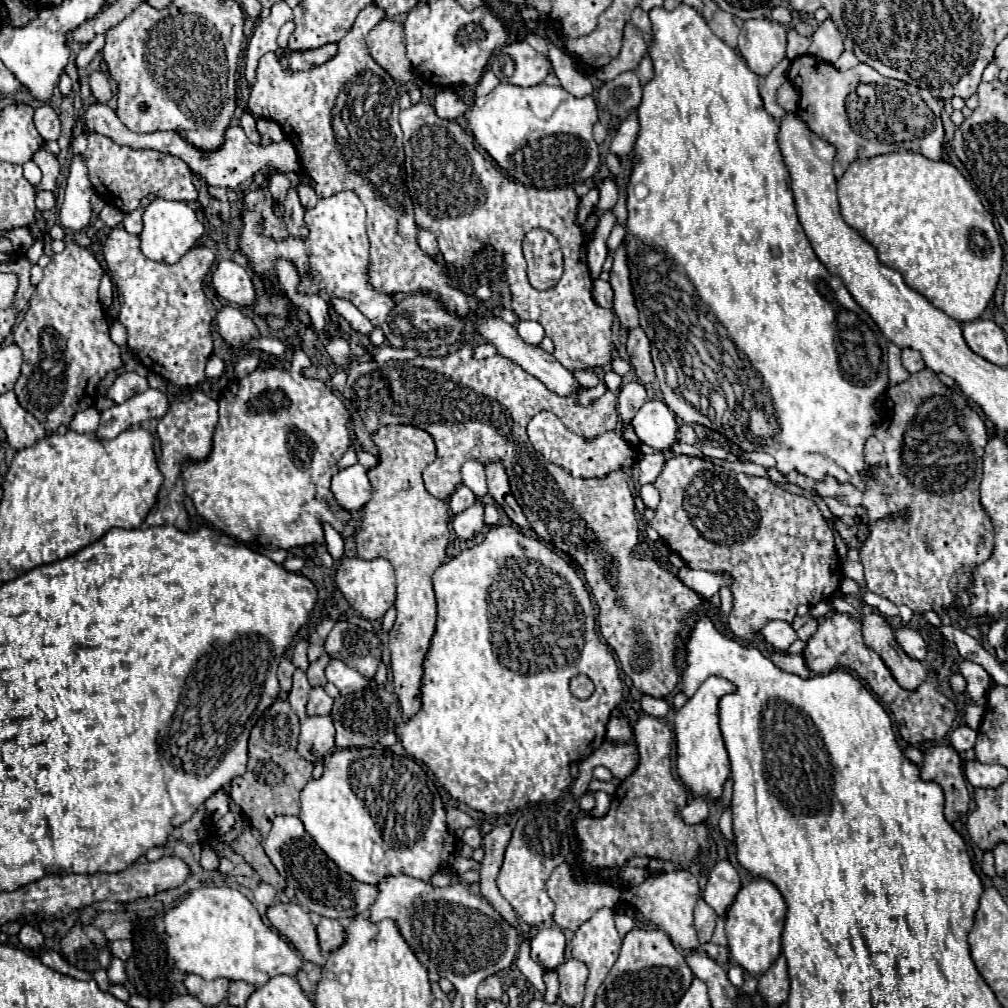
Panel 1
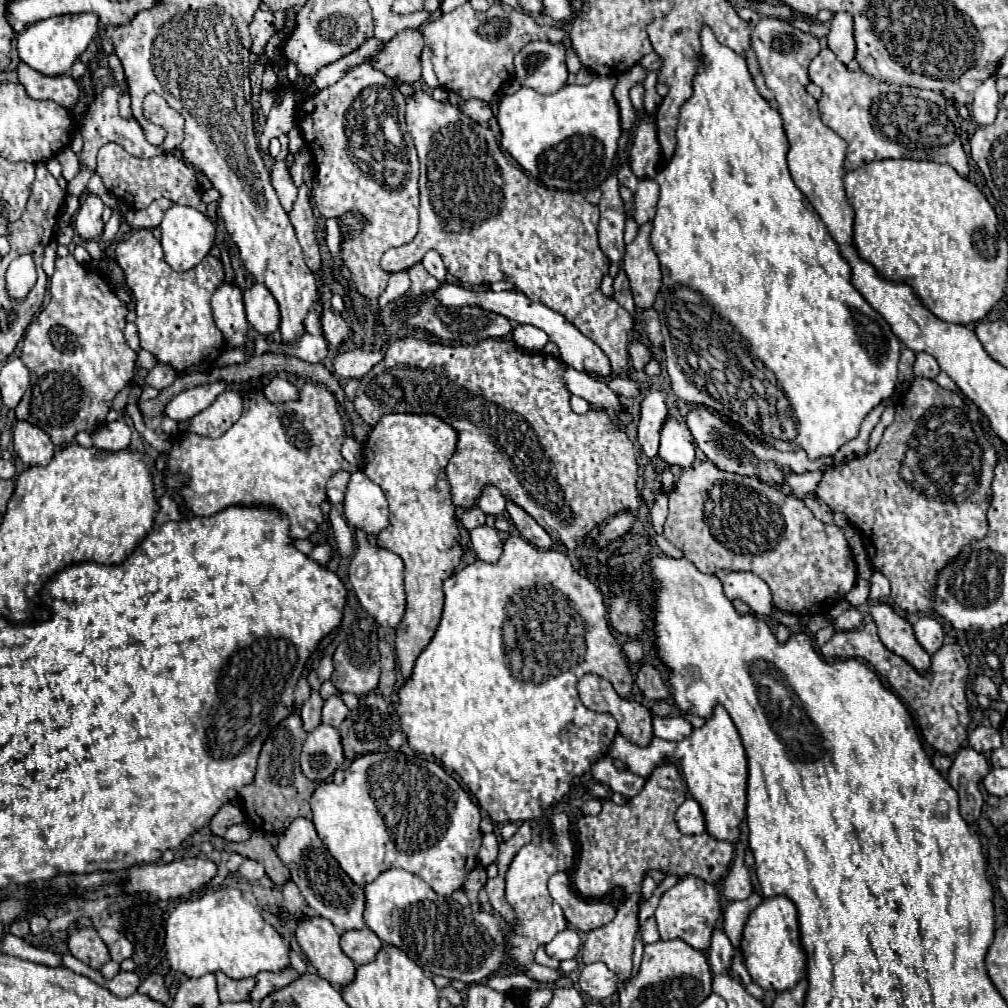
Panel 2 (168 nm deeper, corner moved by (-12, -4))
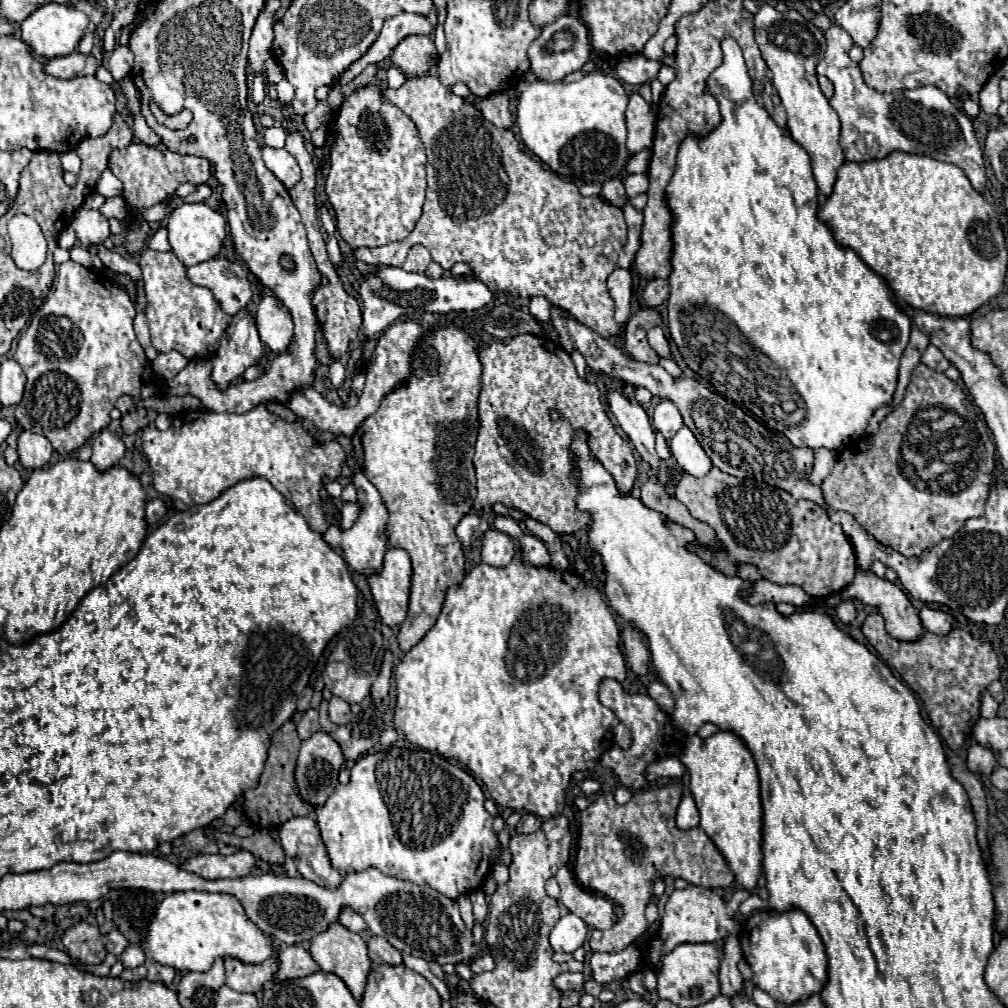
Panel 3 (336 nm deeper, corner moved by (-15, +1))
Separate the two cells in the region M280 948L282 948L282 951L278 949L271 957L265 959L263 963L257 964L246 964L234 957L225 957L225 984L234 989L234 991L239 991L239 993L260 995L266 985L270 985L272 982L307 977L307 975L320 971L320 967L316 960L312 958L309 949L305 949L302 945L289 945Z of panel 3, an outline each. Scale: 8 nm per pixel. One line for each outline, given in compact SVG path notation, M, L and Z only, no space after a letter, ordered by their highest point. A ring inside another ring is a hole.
M289 945L280 948L282 951L278 949L279 969L273 982L307 977L307 975L320 971L320 967L312 958L309 949L305 949L302 945Z
M278 951L263 963L246 964L234 957L225 957L226 985L239 993L260 995L273 982L279 969Z

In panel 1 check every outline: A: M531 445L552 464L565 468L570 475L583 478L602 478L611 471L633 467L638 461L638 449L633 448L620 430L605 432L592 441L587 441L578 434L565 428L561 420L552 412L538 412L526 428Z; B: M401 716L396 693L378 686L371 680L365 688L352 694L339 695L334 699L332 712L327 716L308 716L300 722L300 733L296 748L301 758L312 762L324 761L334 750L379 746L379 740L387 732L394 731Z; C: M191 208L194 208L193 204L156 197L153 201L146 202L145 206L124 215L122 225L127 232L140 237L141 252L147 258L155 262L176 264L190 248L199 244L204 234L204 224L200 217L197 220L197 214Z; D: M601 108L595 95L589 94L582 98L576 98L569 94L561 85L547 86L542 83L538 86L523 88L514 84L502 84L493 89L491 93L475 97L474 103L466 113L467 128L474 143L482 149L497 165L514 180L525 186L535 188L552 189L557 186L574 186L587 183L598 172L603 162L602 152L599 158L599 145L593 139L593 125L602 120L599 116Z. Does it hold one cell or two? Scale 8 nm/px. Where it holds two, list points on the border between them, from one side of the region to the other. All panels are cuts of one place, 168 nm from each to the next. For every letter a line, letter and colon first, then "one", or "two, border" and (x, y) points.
A: one
B: two, border (330, 715), (335, 731), (335, 749)
C: two, border (143, 207), (141, 212), (142, 228), (138, 235)
D: one

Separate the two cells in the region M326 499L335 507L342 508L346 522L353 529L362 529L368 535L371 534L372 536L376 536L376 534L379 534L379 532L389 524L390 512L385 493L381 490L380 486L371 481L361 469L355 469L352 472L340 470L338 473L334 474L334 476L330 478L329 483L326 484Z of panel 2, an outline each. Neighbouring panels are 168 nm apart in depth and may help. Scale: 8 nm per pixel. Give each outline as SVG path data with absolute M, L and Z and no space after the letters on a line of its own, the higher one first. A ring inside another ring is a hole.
M361 469L350 473L342 508L346 522L376 536L389 524L388 503L380 486Z
M340 470L326 484L326 499L330 504L340 509L343 508L344 495L350 473L348 470Z

